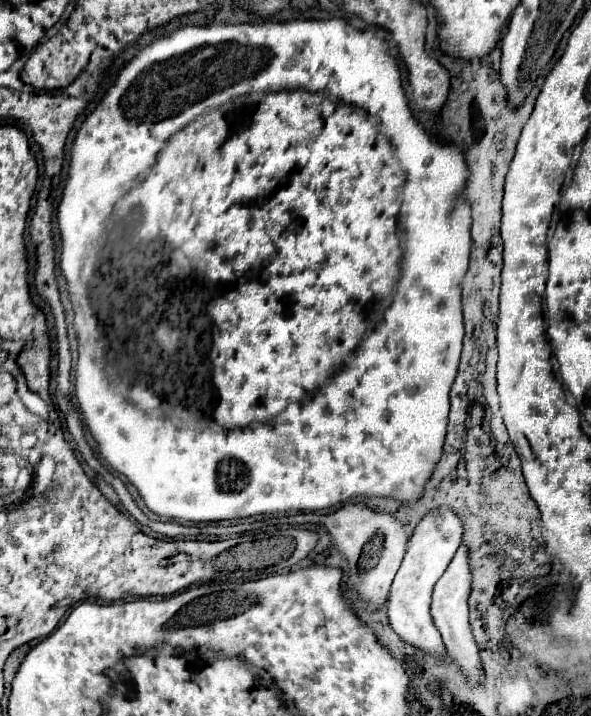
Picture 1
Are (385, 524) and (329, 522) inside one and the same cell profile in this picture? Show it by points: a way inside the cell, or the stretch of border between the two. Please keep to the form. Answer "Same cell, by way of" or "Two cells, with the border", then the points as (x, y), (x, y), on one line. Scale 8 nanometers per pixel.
Same cell, by way of (357, 527)

